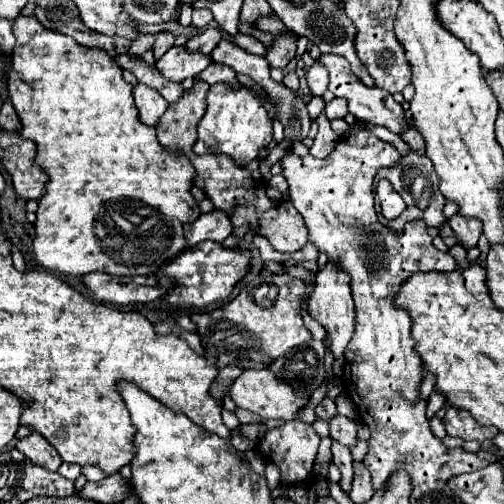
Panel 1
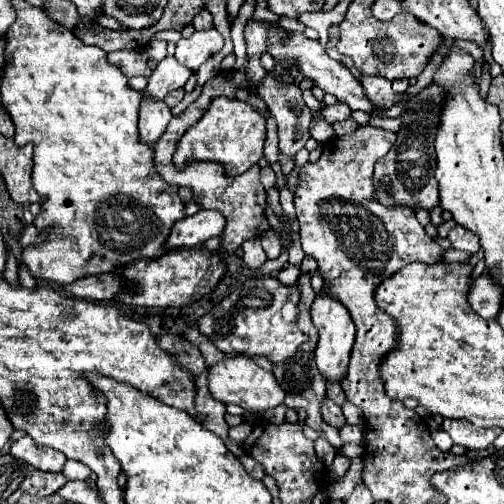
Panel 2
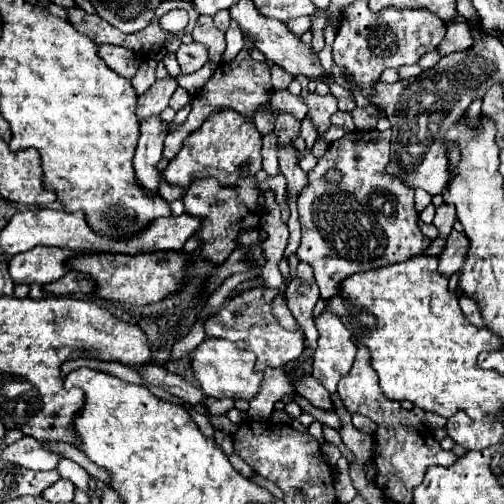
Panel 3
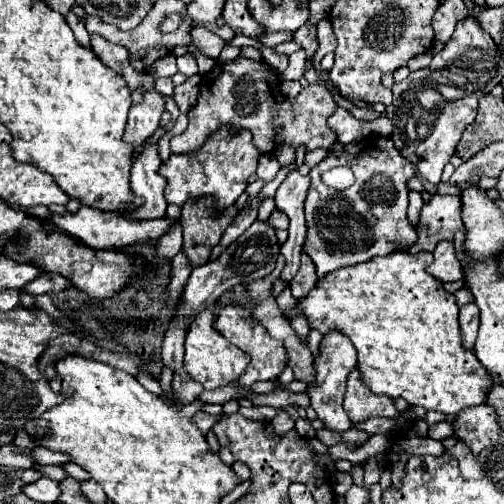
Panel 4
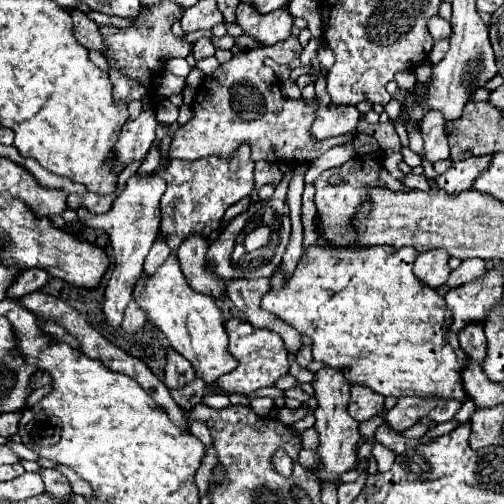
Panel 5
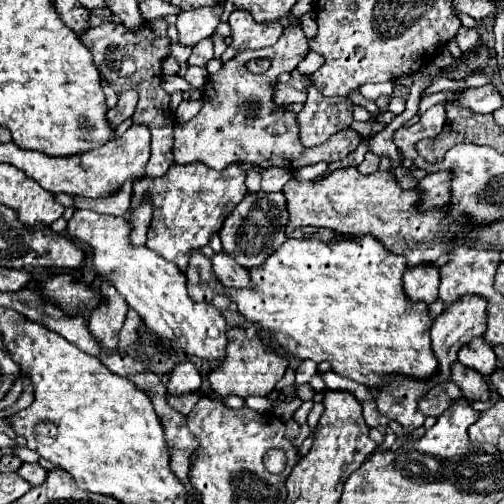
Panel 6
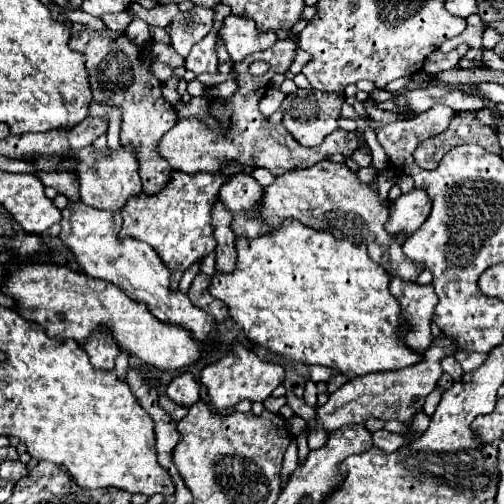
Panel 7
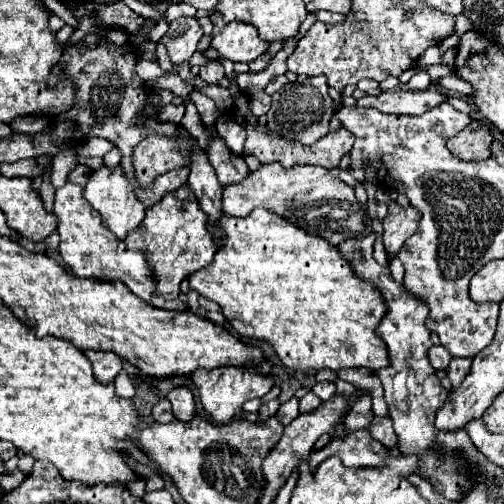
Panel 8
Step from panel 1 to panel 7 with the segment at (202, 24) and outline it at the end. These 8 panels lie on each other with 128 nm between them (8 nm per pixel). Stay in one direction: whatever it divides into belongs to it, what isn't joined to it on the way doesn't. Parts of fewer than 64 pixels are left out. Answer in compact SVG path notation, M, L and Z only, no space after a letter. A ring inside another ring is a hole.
M210 32L204 36L188 54L186 58L186 70L192 70L196 74L218 72L218 58L216 58L216 32Z

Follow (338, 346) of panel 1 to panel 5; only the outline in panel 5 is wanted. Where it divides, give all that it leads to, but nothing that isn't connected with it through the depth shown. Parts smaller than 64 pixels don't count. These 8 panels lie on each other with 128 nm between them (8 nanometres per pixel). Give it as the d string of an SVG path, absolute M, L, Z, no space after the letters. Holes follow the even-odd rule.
M324 366L314 374L314 380L310 382L314 386L314 398L318 402L314 416L316 416L316 432L320 434L320 446L318 446L318 454L320 454L320 468L314 470L320 478L320 482L328 480L338 484L340 482L340 474L348 472L354 468L356 462L356 454L354 448L360 442L360 434L358 434L358 422L348 414L348 398L350 398L350 382L346 380L344 372L340 368L330 368Z

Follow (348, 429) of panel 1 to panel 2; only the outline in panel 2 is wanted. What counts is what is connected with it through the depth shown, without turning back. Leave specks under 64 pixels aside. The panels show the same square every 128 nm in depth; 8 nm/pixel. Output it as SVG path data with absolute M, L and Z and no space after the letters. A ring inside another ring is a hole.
M326 398L322 402L322 420L328 426L334 426L334 428L342 428L346 424L344 414L342 414L342 408L338 404L334 404L330 398Z

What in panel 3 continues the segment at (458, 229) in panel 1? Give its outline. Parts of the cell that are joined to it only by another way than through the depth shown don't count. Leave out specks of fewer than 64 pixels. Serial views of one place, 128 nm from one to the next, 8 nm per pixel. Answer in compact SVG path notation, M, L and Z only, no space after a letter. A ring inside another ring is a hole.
M450 232L446 240L448 242L440 256L438 270L444 276L452 276L454 272L460 270L460 264L464 262L464 256L468 254L468 238L464 236L464 232Z

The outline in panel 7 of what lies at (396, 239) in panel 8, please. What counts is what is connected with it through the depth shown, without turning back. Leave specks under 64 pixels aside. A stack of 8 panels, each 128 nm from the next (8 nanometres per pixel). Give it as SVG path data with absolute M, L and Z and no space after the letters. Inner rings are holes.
M414 188L408 194L402 194L392 204L392 214L388 218L386 230L390 234L412 234L424 224L428 212L432 210L432 200L428 200L428 192L424 188Z

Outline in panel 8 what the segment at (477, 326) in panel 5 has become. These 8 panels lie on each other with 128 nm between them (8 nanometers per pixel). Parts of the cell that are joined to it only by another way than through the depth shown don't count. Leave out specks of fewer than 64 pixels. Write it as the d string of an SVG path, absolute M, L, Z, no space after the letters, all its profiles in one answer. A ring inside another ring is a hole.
M452 358L450 368L446 370L448 378L452 382L452 388L456 388L466 378L466 374L470 372L470 366L472 366L472 360L468 360L468 358Z

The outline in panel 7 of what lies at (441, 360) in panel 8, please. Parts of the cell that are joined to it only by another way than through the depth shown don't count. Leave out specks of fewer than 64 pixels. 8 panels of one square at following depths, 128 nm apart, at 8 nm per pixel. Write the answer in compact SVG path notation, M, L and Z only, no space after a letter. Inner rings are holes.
M454 356L444 358L442 368L444 368L444 372L446 372L446 374L450 374L450 376L452 376L452 380L454 380L454 382L456 382L456 380L460 380L460 376L464 374L464 370L462 370L462 368L460 368L460 364L454 360Z

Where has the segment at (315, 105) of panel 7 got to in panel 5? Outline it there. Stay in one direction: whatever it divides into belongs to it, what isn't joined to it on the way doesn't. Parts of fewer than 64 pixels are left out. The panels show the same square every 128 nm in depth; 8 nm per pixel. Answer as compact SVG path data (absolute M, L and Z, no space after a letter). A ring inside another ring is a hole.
M316 80L316 96L318 96L318 116L312 124L312 134L316 140L340 136L340 134L356 134L360 112L354 106L334 104L326 92L326 80Z

